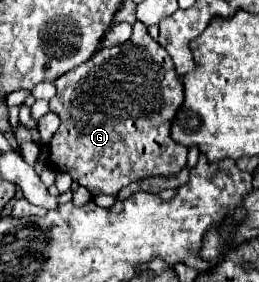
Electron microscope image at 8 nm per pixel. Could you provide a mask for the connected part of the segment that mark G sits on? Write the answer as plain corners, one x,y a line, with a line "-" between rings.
143,23
133,25
133,35
119,47
105,47
87,65
79,65
55,81
57,95
49,101
61,125
49,141
49,163
55,171
69,173
73,181
97,195
117,195
119,189
147,177
175,177
187,163
187,149
171,141
171,121
183,103
183,85
169,53
149,37

